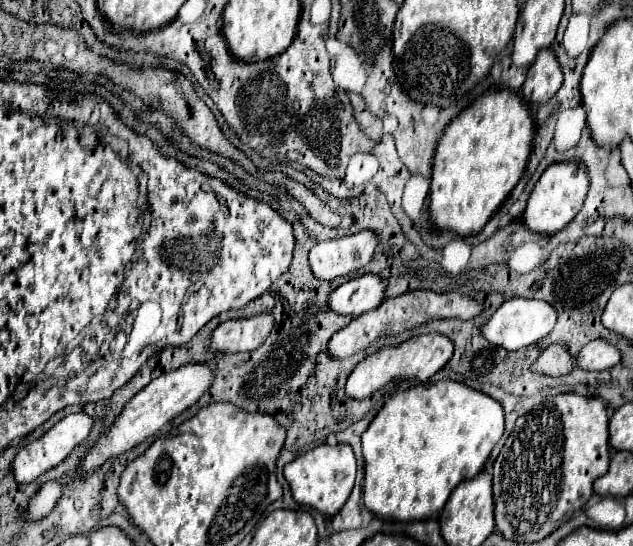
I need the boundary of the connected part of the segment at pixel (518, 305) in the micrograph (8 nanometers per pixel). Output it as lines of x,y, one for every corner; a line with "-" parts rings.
516,296
516,298
504,300
502,306
488,318
488,322
480,326
480,330
492,344
502,346
506,350
518,350
540,342
546,334
550,334
554,324
556,324
556,310
548,302

